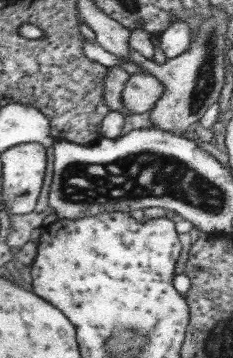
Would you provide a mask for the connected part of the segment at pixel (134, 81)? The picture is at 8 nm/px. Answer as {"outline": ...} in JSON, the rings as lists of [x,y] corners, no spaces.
{"outline":[[[135,65],[134,73],[129,77],[123,100],[125,106],[131,109],[132,113],[150,113],[166,91],[165,83],[161,79],[154,77],[144,69]]]}

